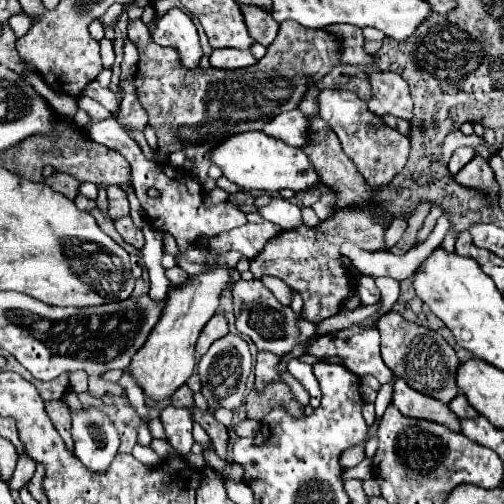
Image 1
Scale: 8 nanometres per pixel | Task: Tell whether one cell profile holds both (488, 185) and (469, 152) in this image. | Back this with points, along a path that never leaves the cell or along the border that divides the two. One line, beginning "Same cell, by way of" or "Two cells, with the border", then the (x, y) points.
Two cells, with the border (454, 176), (457, 175), (457, 173), (460, 173), (461, 169), (464, 169), (465, 165), (468, 165), (478, 155)

